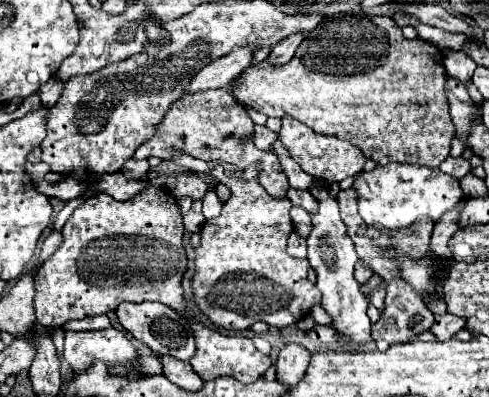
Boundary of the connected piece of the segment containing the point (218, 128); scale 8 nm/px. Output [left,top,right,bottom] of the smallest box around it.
[135,88,289,196]

